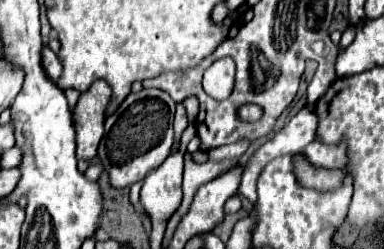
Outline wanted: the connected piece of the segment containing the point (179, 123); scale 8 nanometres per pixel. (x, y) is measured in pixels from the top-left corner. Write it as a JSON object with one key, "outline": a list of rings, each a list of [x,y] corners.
{"outline":[[[176,107],[176,117],[174,117],[174,147],[172,151],[178,153],[178,145],[180,145],[180,137],[186,129],[188,121],[186,121],[186,109],[184,107]]]}

